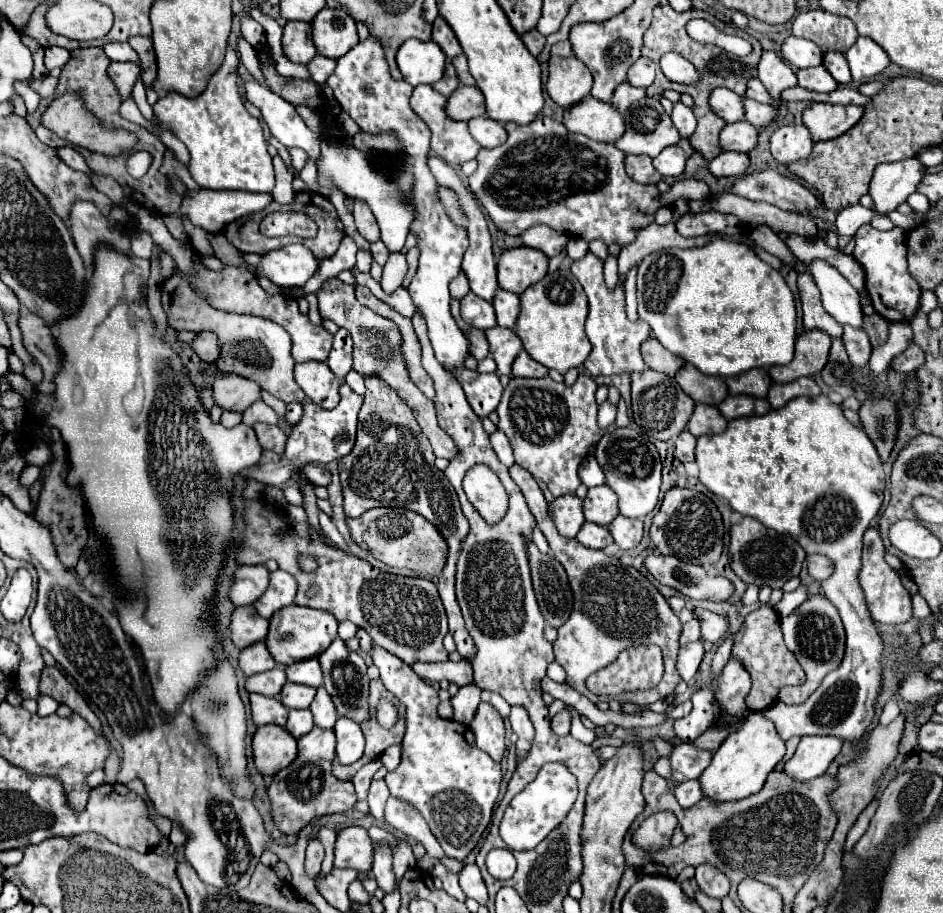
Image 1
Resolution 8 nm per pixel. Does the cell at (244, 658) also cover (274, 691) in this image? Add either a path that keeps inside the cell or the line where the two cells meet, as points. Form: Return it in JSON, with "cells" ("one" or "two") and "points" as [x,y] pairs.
{"cells":"two","points":[[247,678],[250,677],[250,675],[255,675],[256,673],[270,671],[270,669],[274,669],[274,667],[277,667],[278,665]]}

